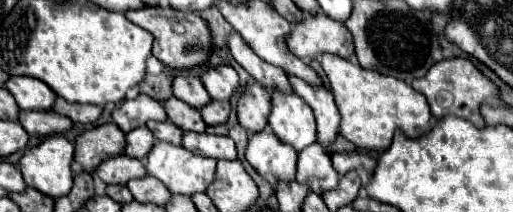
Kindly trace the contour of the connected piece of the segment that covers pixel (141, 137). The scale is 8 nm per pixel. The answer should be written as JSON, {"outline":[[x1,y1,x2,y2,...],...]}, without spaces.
{"outline":[[139,126,125,134,125,154,131,158,143,160,149,154,153,142,155,142,155,138,153,138,151,130,147,126]]}

